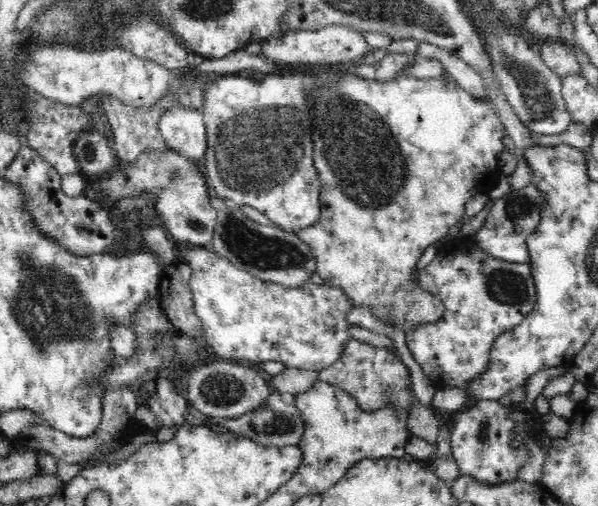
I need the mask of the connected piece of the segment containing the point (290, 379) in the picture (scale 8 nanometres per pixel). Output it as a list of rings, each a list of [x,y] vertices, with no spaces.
[[[286,367],[282,372],[272,375],[269,386],[275,394],[292,399],[310,390],[317,378],[318,371]]]

